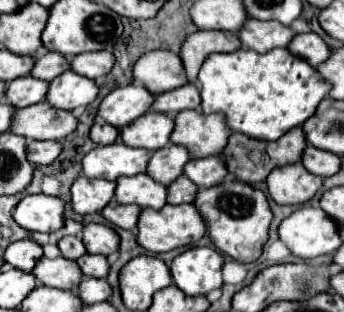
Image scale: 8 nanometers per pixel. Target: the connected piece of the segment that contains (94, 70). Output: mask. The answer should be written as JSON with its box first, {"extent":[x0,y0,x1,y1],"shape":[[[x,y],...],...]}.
{"extent":[71,52,115,78],"shape":[[[97,52],[97,54],[79,54],[71,60],[71,68],[87,78],[101,78],[105,74],[111,72],[115,64],[115,56],[113,52]]]}

